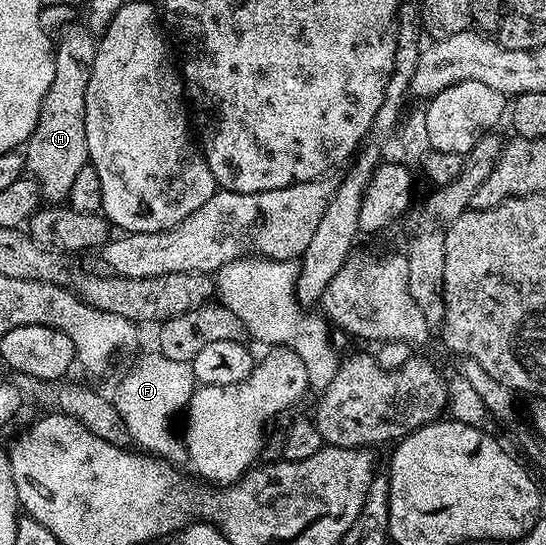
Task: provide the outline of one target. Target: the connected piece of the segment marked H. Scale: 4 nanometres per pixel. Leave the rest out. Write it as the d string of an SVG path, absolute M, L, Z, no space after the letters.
M87 28L68 29L55 42L54 83L42 99L38 123L23 146L27 176L36 181L41 198L48 203L67 202L78 171L89 164L86 143L86 83L94 71L97 38Z

